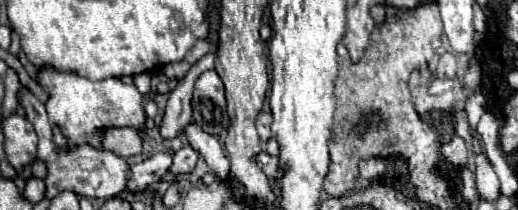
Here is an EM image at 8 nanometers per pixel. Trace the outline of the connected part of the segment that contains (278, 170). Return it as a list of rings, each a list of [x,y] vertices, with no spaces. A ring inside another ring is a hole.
[[[262,152],[260,158],[256,158],[256,162],[260,162],[260,168],[264,170],[264,174],[268,174],[270,180],[282,178],[284,172],[286,172],[286,168],[280,166],[280,160],[276,156],[270,156],[268,152]]]

